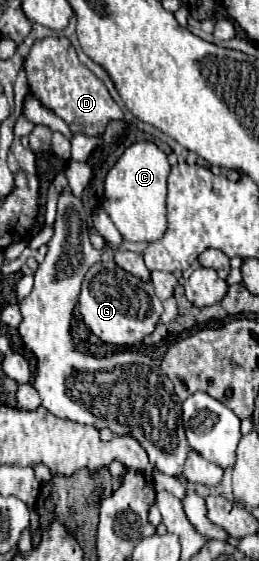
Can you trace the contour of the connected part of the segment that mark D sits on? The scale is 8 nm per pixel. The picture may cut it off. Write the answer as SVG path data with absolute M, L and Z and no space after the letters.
M48 37L34 43L24 61L24 71L28 75L30 93L46 109L54 111L60 119L64 119L72 133L98 135L112 119L124 119L122 109L116 105L116 101L112 101L104 83L84 63L78 61L76 51L66 37Z

